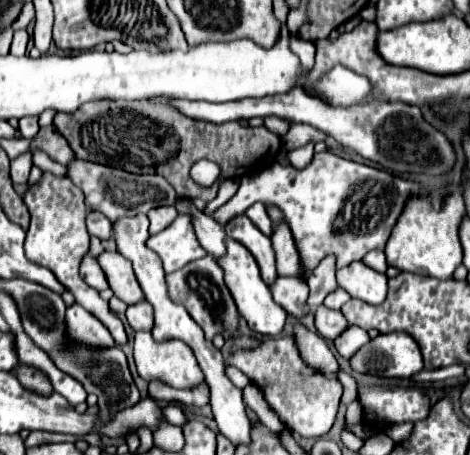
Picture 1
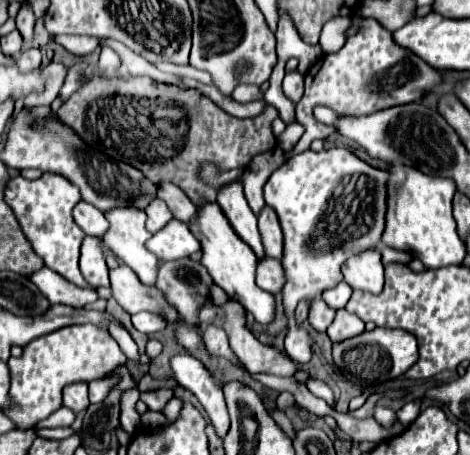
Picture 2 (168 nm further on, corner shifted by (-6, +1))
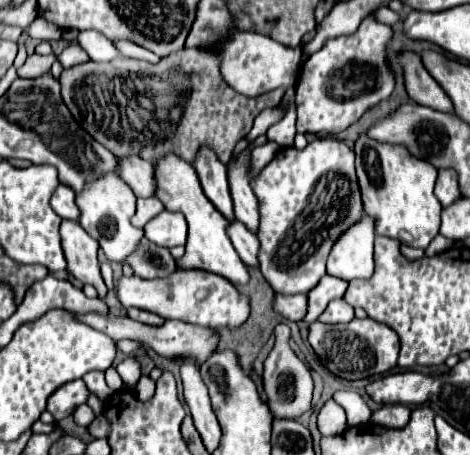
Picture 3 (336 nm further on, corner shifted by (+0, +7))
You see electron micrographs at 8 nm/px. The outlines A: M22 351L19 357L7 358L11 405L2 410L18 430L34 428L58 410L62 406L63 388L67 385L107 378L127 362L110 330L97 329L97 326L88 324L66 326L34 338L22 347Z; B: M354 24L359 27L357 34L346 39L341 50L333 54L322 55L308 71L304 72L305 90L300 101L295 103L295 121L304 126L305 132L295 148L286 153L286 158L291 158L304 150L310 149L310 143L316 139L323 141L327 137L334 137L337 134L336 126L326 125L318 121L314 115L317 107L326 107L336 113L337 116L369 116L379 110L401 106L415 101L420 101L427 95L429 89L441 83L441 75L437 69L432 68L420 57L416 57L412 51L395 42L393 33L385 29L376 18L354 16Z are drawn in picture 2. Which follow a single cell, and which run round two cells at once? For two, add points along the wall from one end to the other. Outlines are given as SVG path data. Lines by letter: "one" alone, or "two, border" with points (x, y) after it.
A: one
B: one

